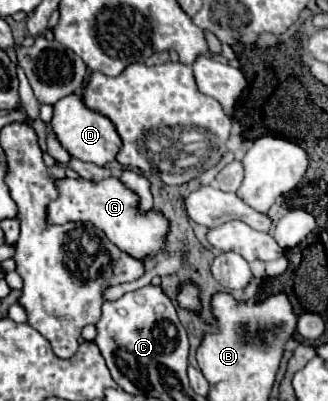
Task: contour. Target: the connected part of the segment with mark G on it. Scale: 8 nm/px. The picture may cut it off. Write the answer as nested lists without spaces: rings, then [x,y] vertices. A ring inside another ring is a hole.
[[[118,177],[104,179],[100,183],[92,183],[86,179],[62,179],[58,181],[60,197],[48,205],[48,221],[50,223],[68,223],[68,221],[92,221],[96,227],[104,229],[108,239],[116,243],[122,251],[130,253],[136,259],[144,259],[146,255],[158,255],[162,251],[162,241],[168,231],[168,221],[162,213],[142,215],[136,211],[138,197],[128,191]]]

